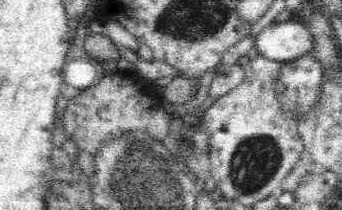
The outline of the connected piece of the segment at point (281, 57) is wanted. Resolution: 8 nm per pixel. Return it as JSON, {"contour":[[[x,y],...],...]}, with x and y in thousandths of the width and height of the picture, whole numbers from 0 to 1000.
{"contour":[[[865,86],[775,129],[746,176],[743,214],[757,262],[813,300],[918,248],[915,171]]]}

